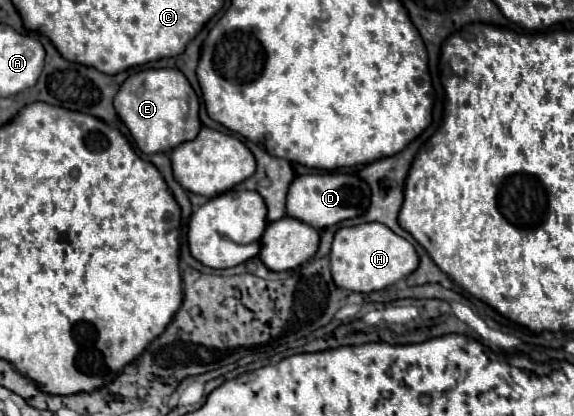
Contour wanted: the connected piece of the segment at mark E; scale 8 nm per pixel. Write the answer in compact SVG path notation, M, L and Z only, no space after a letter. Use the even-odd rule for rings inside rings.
M149 68L131 74L117 92L113 106L145 154L171 152L179 144L195 140L201 130L199 98L187 78L175 68Z

